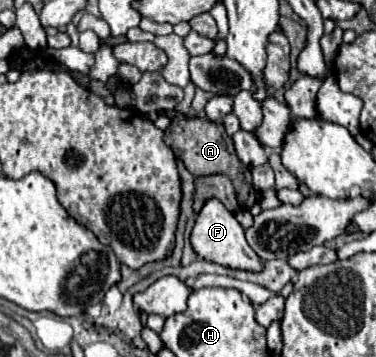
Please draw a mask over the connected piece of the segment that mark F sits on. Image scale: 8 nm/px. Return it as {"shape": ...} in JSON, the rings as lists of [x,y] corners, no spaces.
{"shape":[[[214,198],[214,202],[206,202],[202,212],[196,216],[196,224],[194,224],[190,242],[192,242],[194,252],[208,262],[216,262],[220,266],[228,266],[234,270],[250,270],[250,272],[264,270],[264,262],[248,246],[248,242],[244,238],[244,228],[236,220],[236,216],[232,212],[228,212],[222,206],[222,202],[218,202],[216,198]]]}

